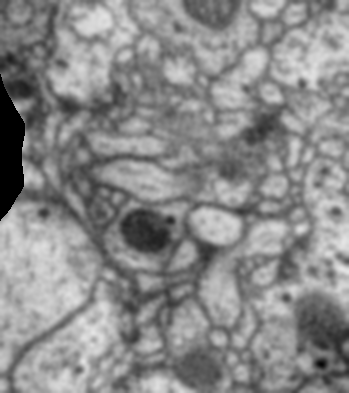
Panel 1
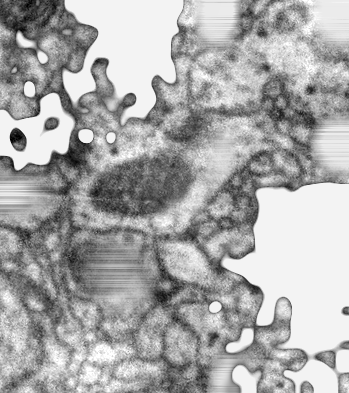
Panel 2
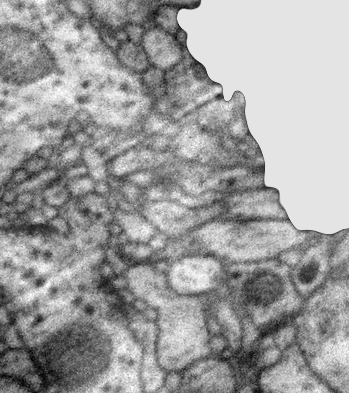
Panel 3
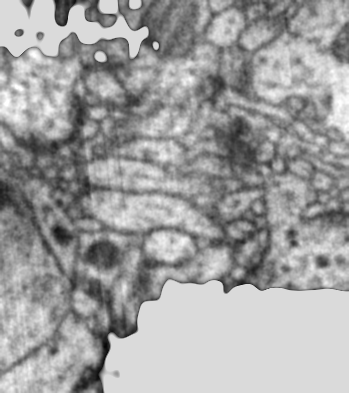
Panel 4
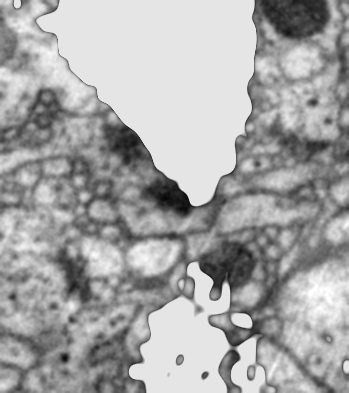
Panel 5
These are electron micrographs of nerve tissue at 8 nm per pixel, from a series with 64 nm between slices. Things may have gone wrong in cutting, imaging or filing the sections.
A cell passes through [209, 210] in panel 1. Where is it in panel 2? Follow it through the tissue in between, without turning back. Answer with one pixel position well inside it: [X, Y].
[179, 259]

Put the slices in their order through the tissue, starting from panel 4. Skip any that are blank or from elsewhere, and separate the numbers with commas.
4, 3, 1, 5, 2

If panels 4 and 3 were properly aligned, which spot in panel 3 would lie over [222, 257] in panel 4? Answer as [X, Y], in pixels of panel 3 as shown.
[146, 280]

